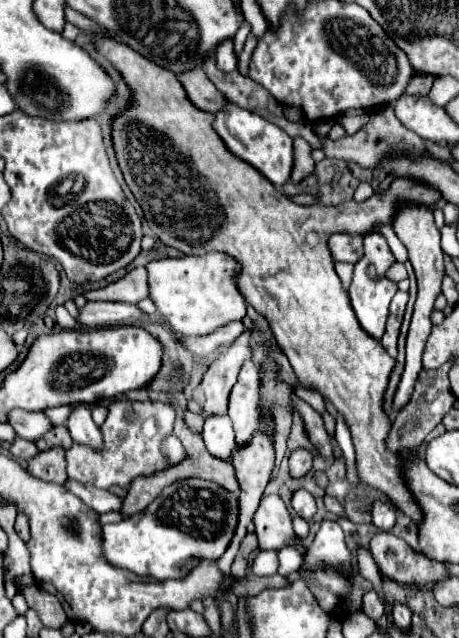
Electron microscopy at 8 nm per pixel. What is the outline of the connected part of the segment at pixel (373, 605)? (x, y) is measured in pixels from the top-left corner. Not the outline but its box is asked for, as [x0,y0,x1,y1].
[363,589,385,621]

